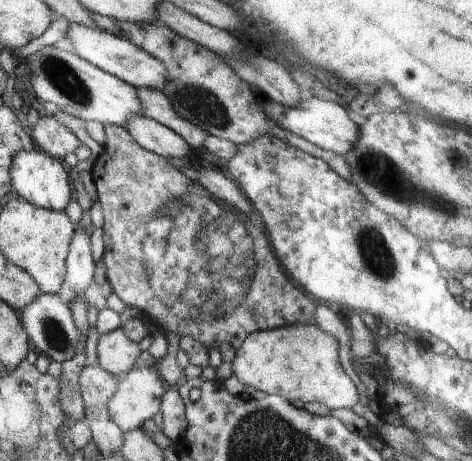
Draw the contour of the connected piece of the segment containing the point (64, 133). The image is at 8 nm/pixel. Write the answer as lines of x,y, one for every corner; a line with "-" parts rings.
43,114
33,128
32,139
39,145
39,149
47,155
63,161
66,155
74,153
78,147
78,139
61,123
57,123
53,116

